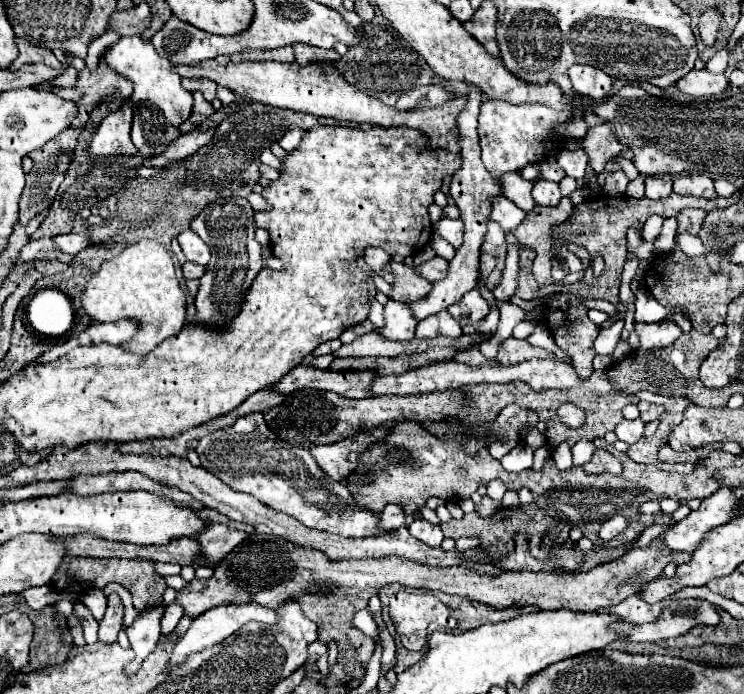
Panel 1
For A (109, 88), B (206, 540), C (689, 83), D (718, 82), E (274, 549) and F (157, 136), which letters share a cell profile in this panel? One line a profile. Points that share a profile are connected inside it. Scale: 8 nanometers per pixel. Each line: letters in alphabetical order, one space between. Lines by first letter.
A
B
C D
E
F

